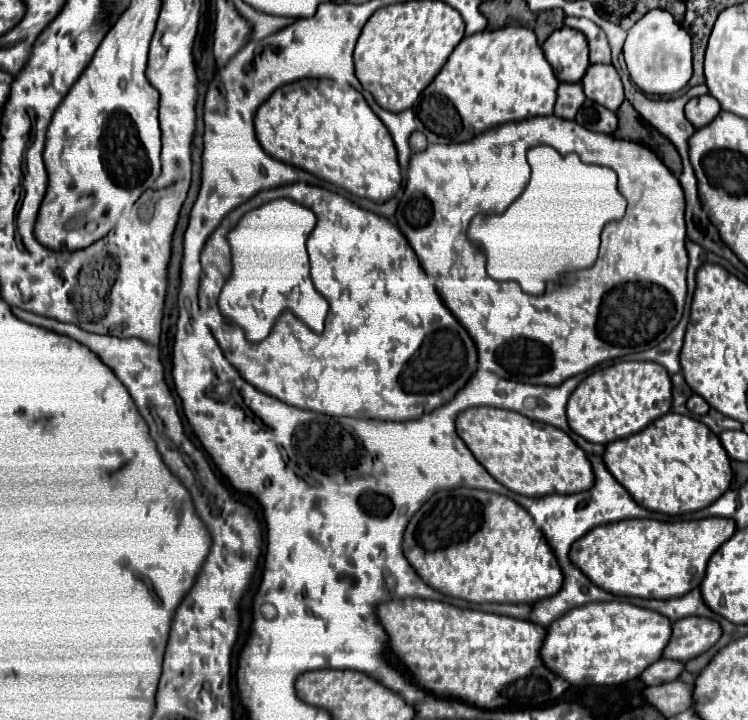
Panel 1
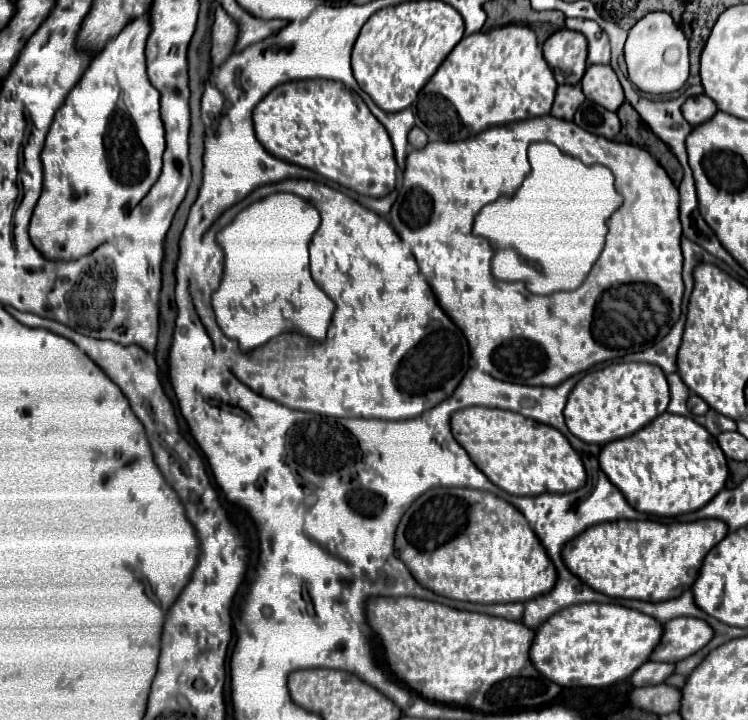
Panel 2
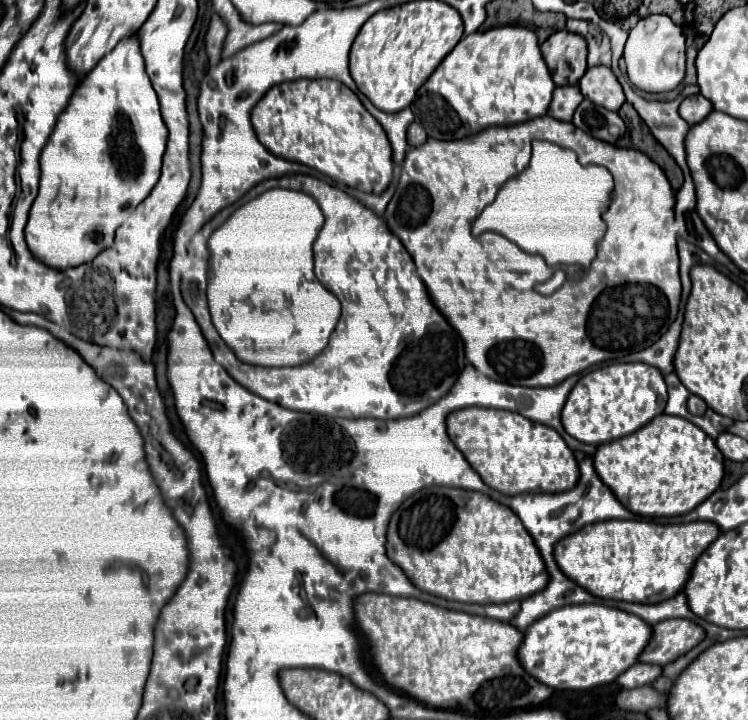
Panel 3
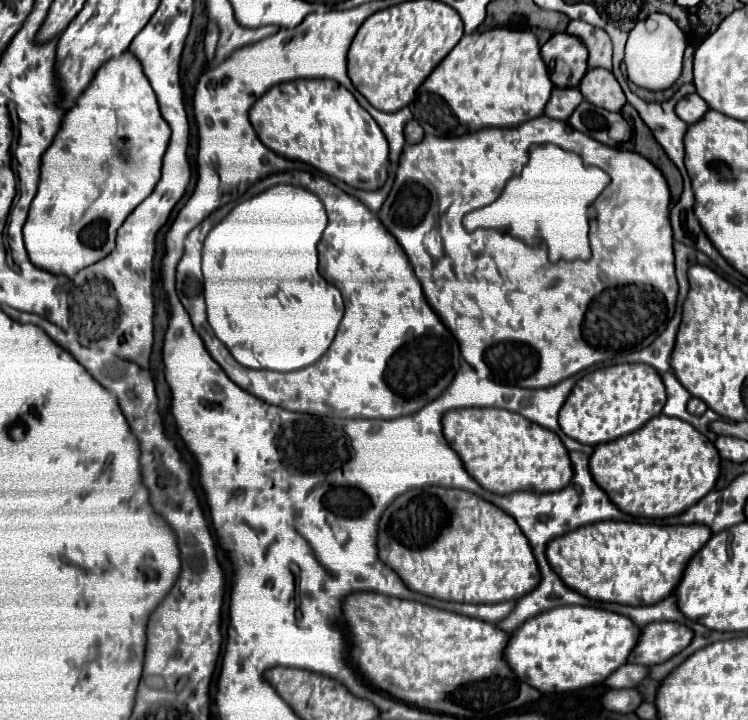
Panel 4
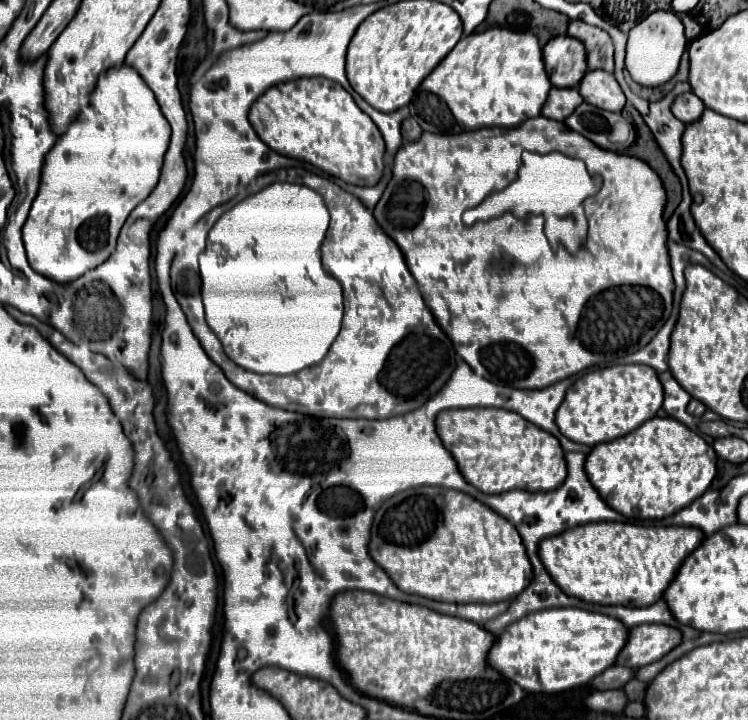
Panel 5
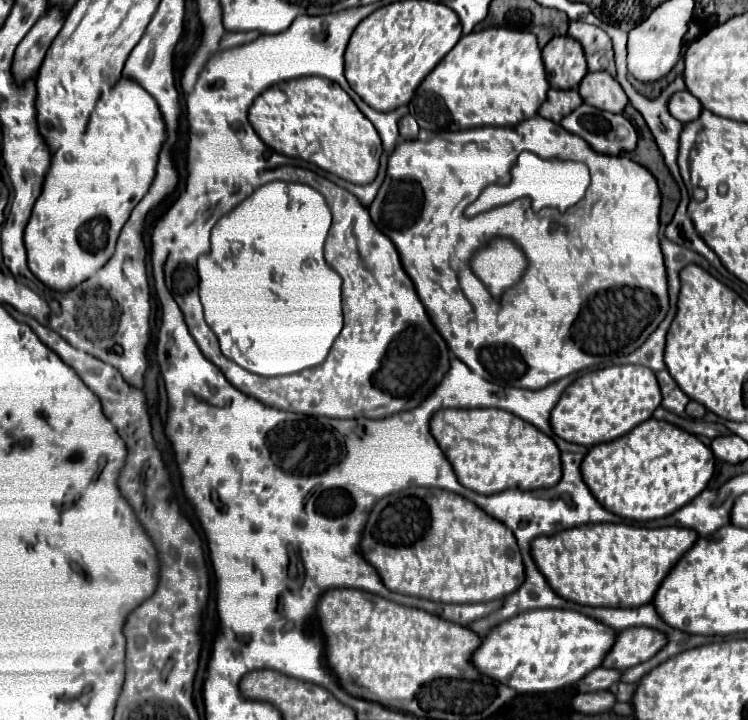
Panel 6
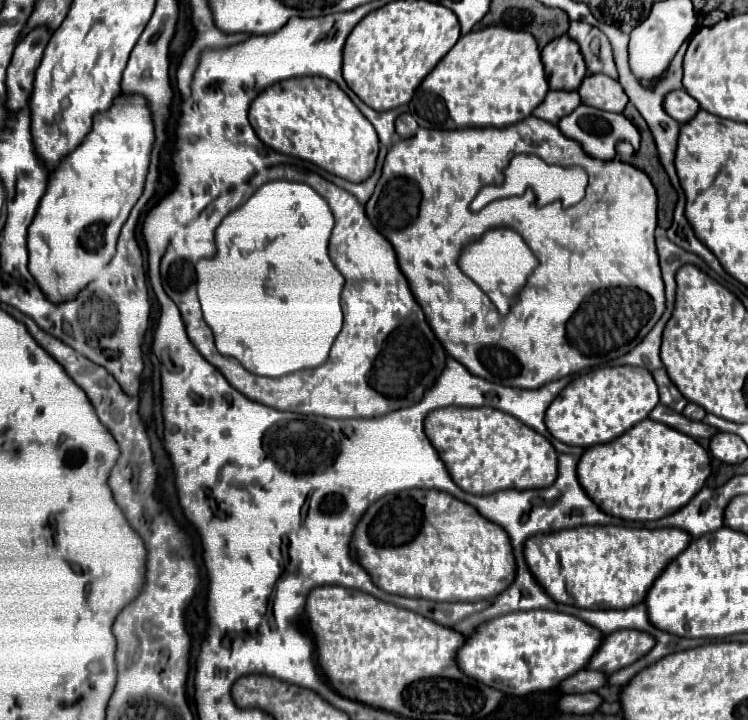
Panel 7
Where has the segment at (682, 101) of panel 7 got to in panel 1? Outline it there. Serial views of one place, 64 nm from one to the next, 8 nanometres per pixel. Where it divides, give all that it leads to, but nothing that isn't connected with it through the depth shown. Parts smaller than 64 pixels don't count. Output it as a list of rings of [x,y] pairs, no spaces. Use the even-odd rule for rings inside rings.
[[[710,94],[688,100],[688,104],[686,104],[686,108],[684,108],[684,114],[686,114],[686,118],[692,122],[694,128],[700,128],[702,124],[712,122],[718,112],[720,112],[720,104],[718,104],[718,100],[712,98]]]

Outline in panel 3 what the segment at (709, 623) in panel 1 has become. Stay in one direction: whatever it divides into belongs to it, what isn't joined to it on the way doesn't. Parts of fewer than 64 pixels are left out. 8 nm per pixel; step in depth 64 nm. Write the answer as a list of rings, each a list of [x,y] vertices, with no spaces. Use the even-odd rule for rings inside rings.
[[[664,620],[652,626],[652,638],[638,656],[640,662],[664,666],[686,654],[704,638],[704,630],[690,620]]]

